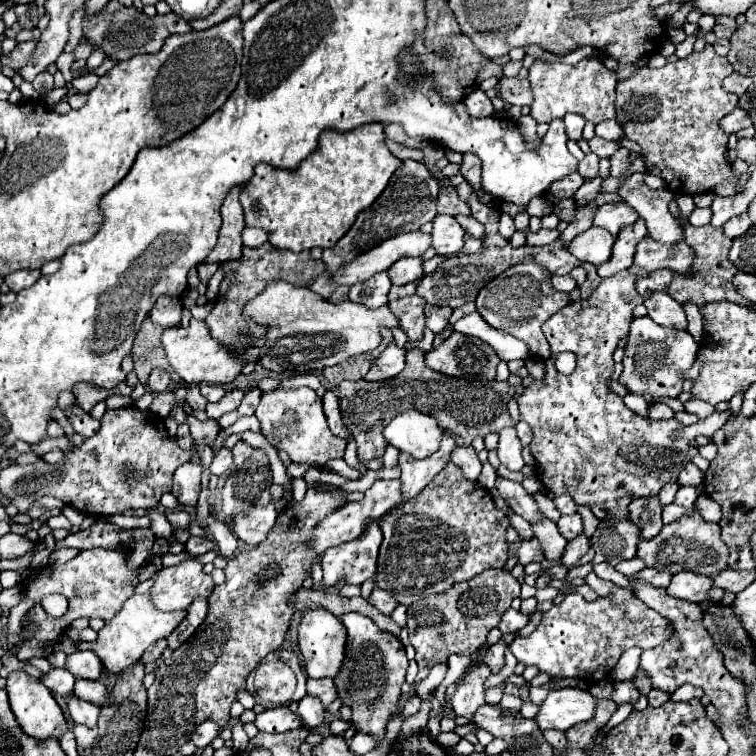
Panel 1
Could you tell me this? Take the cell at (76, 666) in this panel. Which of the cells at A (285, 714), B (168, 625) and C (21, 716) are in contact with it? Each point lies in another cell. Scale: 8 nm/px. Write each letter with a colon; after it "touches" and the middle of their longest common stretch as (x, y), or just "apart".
A: apart
B: touches (96, 655)
C: apart

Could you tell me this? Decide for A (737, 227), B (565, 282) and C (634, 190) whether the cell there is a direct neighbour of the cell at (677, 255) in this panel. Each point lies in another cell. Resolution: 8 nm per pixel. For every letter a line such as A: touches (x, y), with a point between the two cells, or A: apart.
A: apart
B: apart
C: touches (662, 242)

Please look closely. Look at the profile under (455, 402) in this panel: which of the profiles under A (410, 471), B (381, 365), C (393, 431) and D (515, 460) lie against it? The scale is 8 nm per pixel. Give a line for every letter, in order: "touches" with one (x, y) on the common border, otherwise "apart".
A: touches (452, 435)
B: touches (391, 377)
C: touches (406, 411)
D: touches (506, 427)

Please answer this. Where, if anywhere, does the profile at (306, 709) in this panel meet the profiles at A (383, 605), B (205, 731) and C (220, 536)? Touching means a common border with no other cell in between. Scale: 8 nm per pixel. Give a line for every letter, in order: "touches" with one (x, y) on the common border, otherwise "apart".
A: apart
B: apart
C: apart

